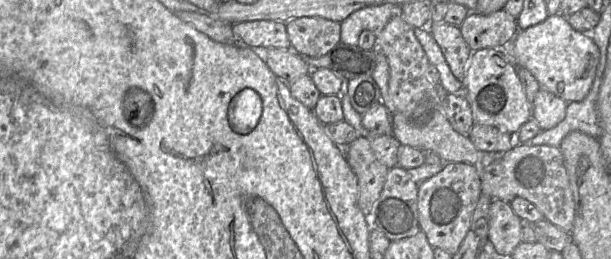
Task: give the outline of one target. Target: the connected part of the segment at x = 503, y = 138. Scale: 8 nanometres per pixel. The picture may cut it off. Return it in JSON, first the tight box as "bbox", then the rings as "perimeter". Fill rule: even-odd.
{"bbox":[468,123,523,153],"perimeter":[[[478,123],[473,125],[468,137],[478,150],[487,153],[505,153],[516,144],[523,144],[515,140],[515,135]]]}

